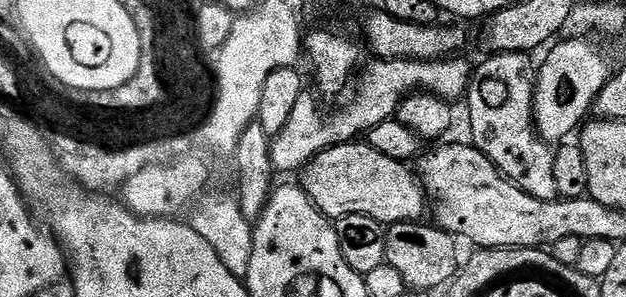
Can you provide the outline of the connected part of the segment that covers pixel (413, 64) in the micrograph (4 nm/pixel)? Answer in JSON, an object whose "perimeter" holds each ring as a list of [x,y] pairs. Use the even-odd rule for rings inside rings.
{"perimeter":[[[461,57],[444,59],[377,59],[369,68],[366,66],[356,80],[357,92],[353,100],[342,111],[333,111],[324,115],[317,104],[316,94],[302,93],[287,125],[272,140],[274,172],[296,171],[304,169],[321,151],[340,143],[351,143],[360,133],[375,129],[383,121],[396,116],[399,105],[410,95],[418,92],[437,95],[446,101],[464,100],[469,89],[471,67]]]}

